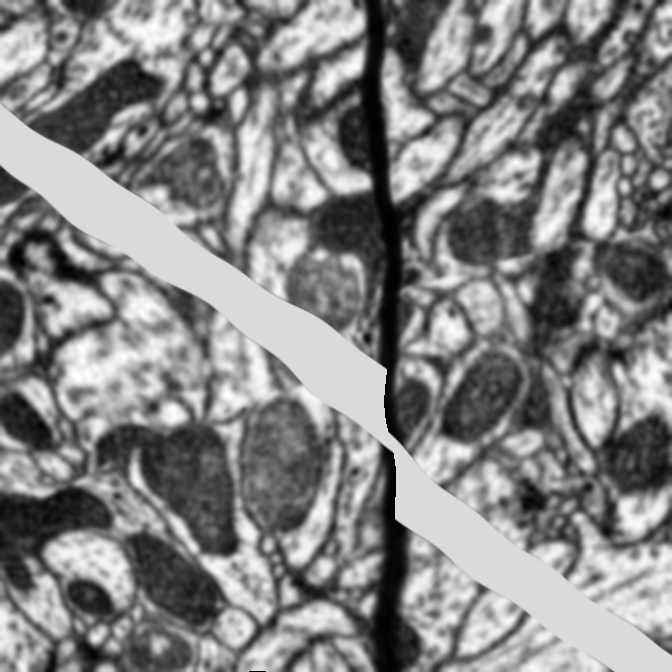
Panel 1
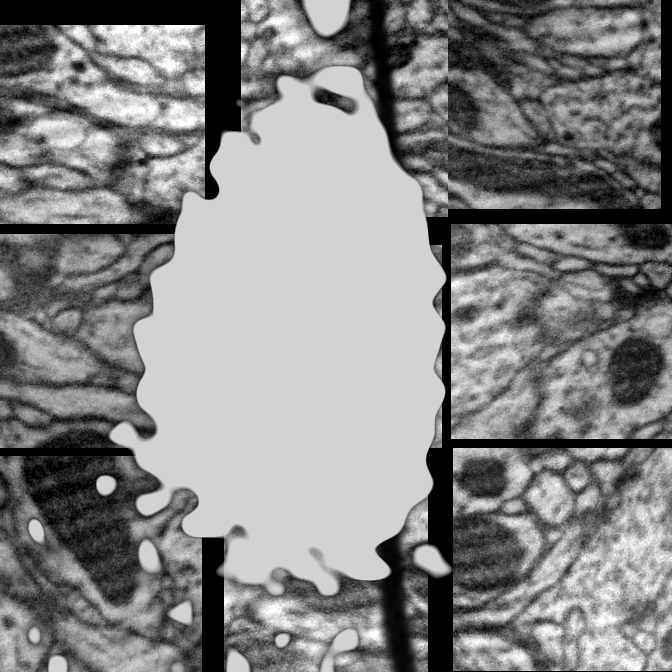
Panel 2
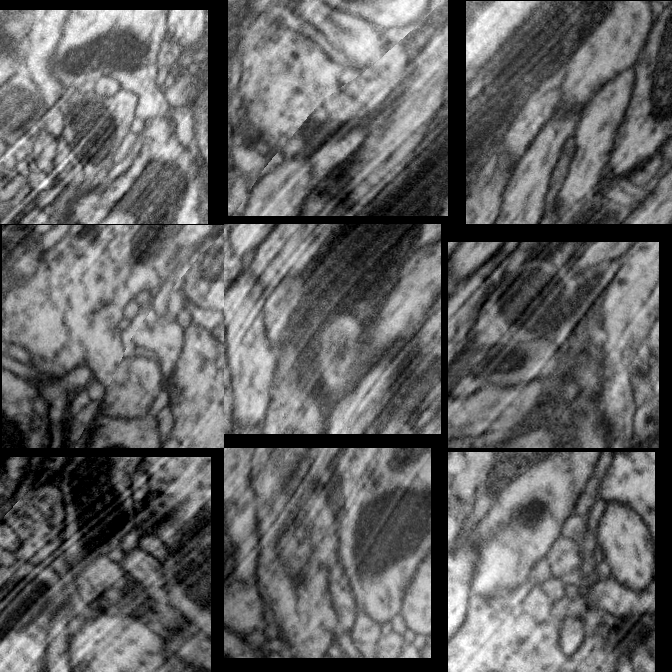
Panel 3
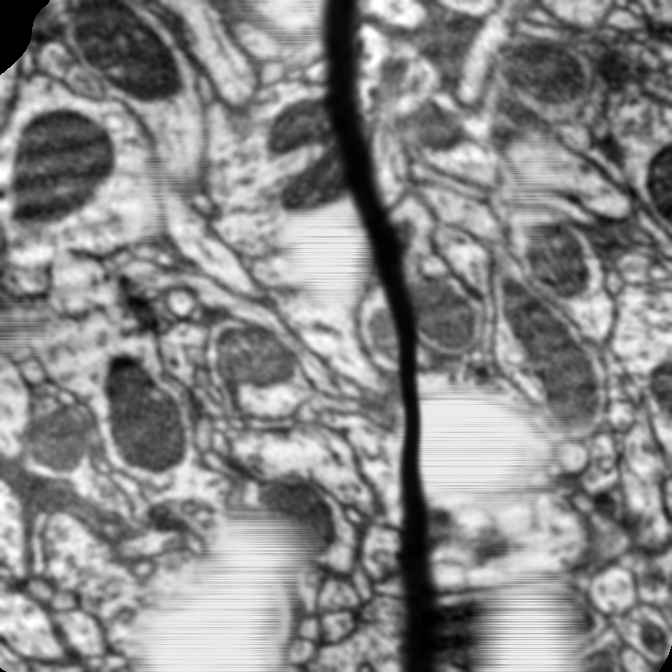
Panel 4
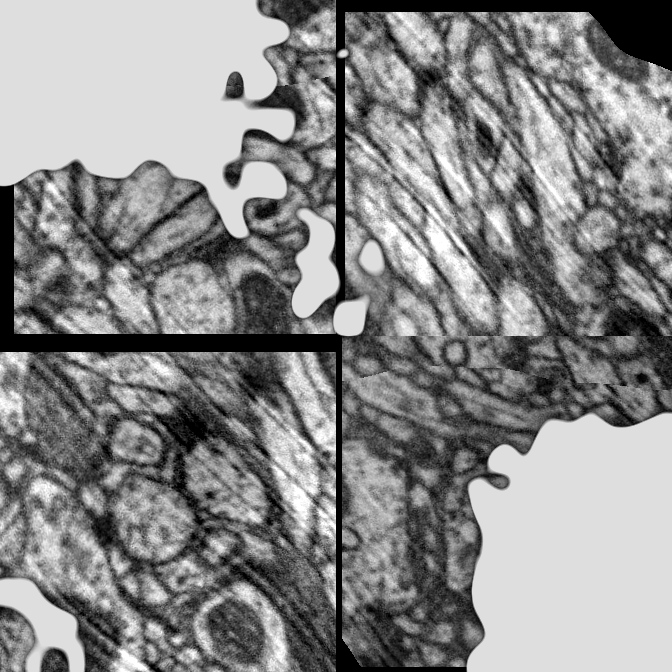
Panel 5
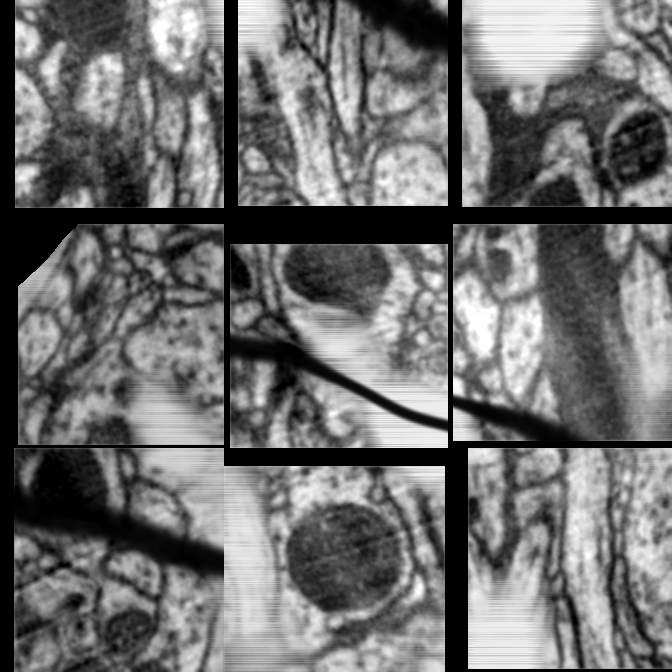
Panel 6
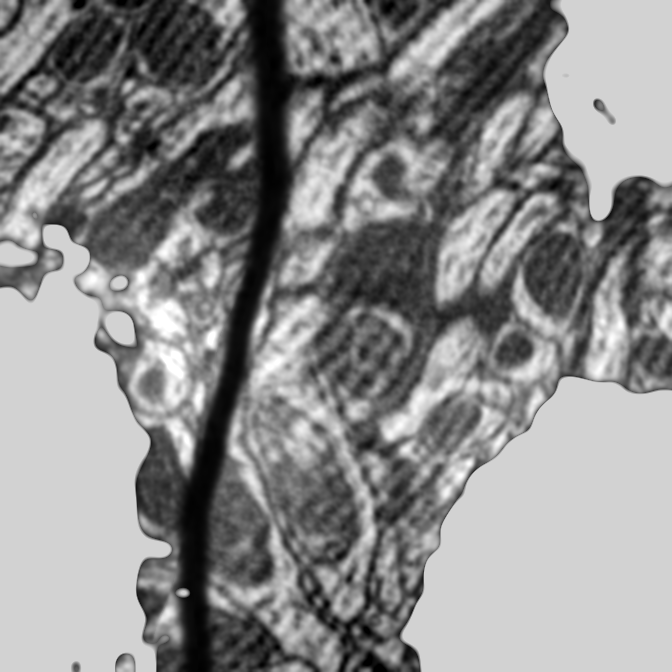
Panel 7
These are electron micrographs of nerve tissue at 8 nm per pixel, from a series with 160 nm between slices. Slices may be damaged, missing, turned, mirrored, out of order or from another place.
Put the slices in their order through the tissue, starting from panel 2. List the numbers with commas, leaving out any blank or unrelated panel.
2, 4, 1, 7, 3, 6, 5

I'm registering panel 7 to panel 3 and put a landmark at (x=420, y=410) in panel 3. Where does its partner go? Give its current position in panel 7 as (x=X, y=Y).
(x=457, y=436)

